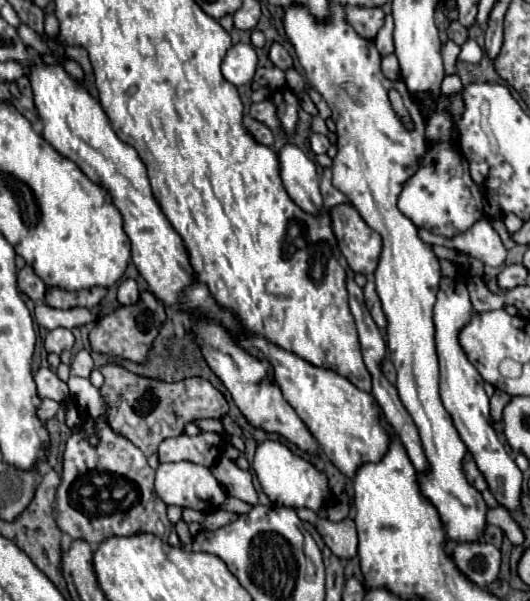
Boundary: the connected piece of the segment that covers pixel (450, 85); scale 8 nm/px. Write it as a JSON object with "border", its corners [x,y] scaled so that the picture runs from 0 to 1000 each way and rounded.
{"border":[[[840,125],[836,128],[836,138],[832,138],[832,155],[836,158],[855,158],[855,155],[862,155],[870,148],[874,148],[874,141],[866,138],[862,125]]]}

